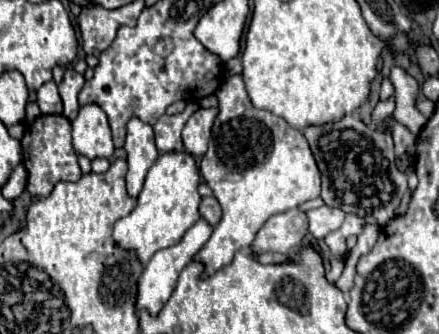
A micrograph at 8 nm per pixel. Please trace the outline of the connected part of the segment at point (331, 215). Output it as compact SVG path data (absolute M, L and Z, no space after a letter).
M320 206L316 210L308 212L308 220L310 220L310 234L316 236L318 240L322 240L328 232L340 228L342 220L344 220L344 212L342 208L330 208L330 206Z

